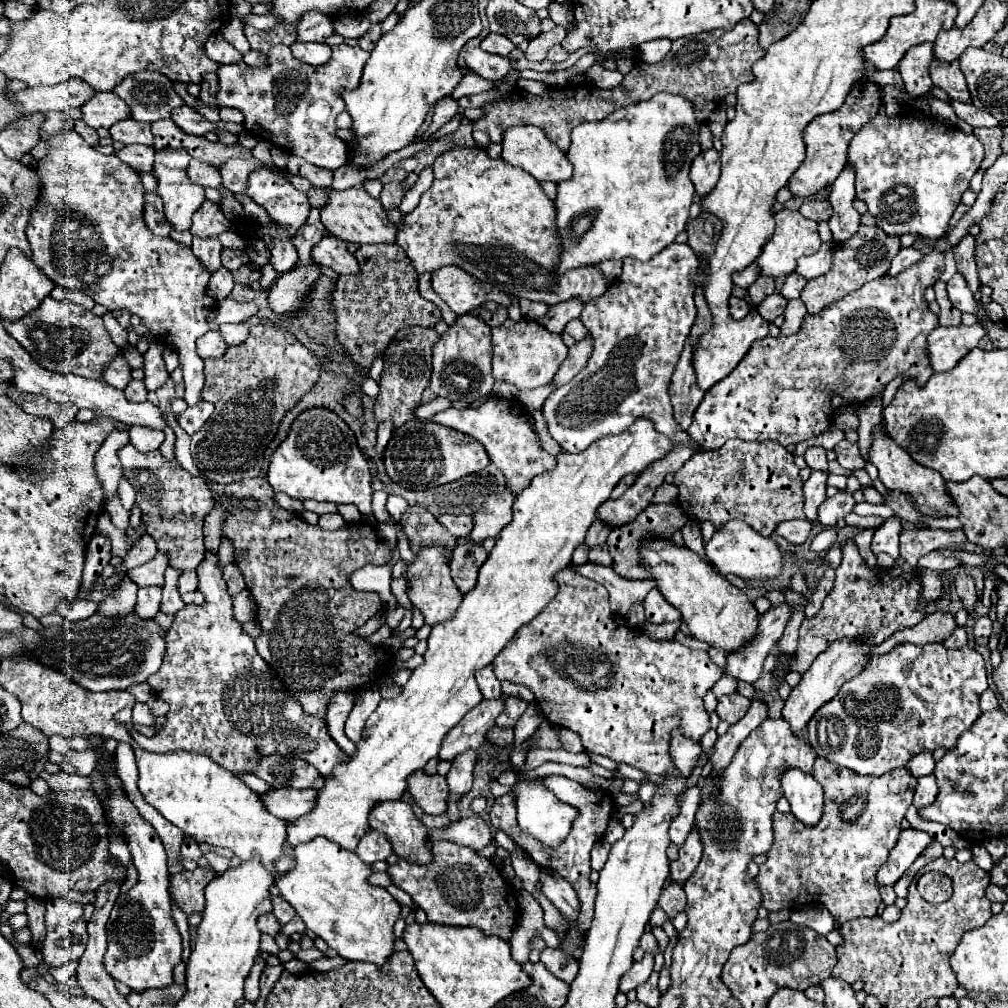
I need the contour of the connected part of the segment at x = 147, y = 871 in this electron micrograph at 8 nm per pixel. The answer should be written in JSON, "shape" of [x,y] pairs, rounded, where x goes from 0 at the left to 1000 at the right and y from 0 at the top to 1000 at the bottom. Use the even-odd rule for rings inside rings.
{"shape":[[[108,769],[106,775],[110,779],[110,791],[106,793],[108,811],[112,811],[112,820],[124,826],[138,874],[126,886],[118,888],[112,898],[112,906],[106,914],[108,939],[104,945],[104,963],[110,965],[114,973],[128,977],[130,983],[166,979],[172,975],[172,961],[176,955],[180,955],[182,947],[180,928],[170,906],[166,846],[154,822],[138,809],[124,787],[120,787],[116,771]]]}

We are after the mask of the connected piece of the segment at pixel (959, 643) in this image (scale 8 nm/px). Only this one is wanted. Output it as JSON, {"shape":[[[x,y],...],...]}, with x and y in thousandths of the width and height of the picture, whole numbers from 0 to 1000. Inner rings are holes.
{"shape":[[[949,622],[947,626],[945,626],[945,630],[936,638],[939,644],[953,644],[953,642],[957,642],[959,640],[959,628],[957,628],[957,624],[955,622]]]}

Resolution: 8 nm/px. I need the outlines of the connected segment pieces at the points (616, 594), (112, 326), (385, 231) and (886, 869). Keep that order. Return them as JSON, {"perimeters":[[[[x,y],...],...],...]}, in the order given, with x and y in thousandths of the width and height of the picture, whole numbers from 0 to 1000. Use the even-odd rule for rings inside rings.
{"perimeters":[[[[578,559],[578,561],[568,561],[568,564],[574,570],[596,578],[604,586],[604,598],[606,598],[608,608],[616,608],[616,610],[622,608],[626,600],[638,598],[644,584],[652,582],[652,578],[646,574],[622,576],[620,572],[612,572],[612,568],[606,563],[598,563],[598,561]]],[[[110,310],[104,311],[101,314],[103,322],[110,332],[111,338],[119,345],[125,346],[127,343],[126,328],[114,316]]],[[[348,186],[342,189],[328,189],[326,201],[318,207],[318,219],[328,233],[354,243],[392,241],[392,235],[394,235],[394,223],[386,219],[378,199],[370,197],[362,188],[356,188],[356,186]]],[[[898,822],[892,828],[890,838],[886,840],[880,856],[872,864],[872,878],[886,878],[902,860],[904,856],[926,836],[926,830],[922,830],[916,824]]]]}

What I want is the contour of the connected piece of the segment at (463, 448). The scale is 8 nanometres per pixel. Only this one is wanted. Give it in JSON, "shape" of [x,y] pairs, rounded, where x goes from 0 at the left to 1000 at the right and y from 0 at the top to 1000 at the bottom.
{"shape":[[[422,416],[410,420],[404,418],[402,422],[394,424],[382,443],[380,457],[388,477],[400,485],[428,485],[479,467],[485,461],[485,451],[469,434]]]}

